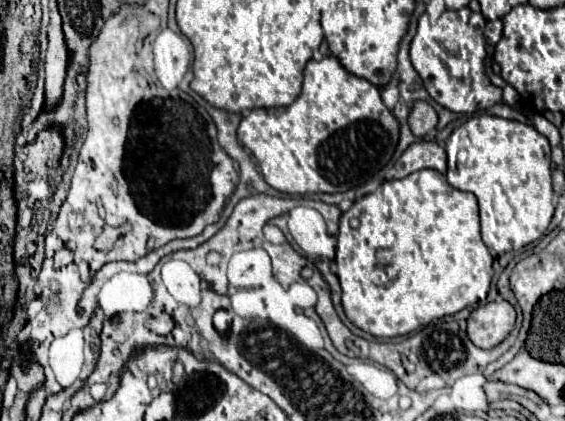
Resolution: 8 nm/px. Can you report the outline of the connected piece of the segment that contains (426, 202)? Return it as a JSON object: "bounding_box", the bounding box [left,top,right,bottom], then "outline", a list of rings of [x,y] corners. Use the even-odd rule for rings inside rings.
{"bounding_box":[334,169,492,337],"outline":[[[434,169],[386,181],[378,191],[354,201],[352,209],[340,217],[334,261],[338,265],[336,275],[342,285],[346,317],[374,337],[408,335],[464,307],[484,305],[492,279],[492,255],[480,237],[476,197],[450,187],[446,177]],[[352,219],[358,221],[358,227],[352,227]]]}

